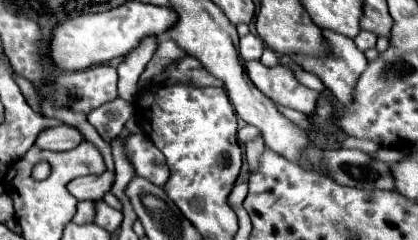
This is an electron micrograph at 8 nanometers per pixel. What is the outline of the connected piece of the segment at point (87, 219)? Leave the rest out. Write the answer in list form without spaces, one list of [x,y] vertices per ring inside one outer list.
[[[79,201],[77,213],[73,217],[73,223],[93,223],[95,219],[95,203],[93,201]]]

